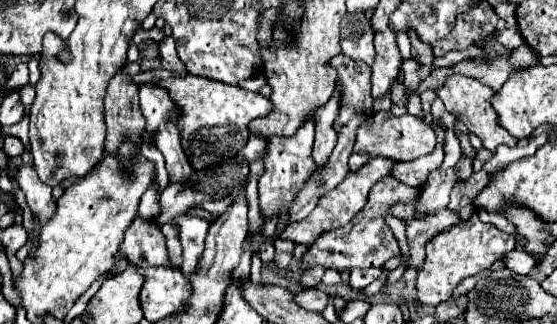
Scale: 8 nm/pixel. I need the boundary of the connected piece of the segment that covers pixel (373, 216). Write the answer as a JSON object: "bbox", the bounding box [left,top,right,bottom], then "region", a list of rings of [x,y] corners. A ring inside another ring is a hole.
{"bbox":[300,176,420,272],"region":[[[392,176],[382,178],[380,182],[376,182],[372,186],[372,190],[368,192],[368,202],[366,206],[360,210],[360,214],[356,214],[356,218],[352,218],[352,222],[348,222],[348,226],[332,230],[328,234],[322,234],[310,248],[308,252],[302,256],[300,260],[300,268],[302,270],[310,270],[314,266],[322,266],[322,268],[332,268],[338,272],[344,270],[352,270],[352,268],[382,268],[386,264],[386,260],[394,258],[400,254],[400,246],[392,236],[392,230],[386,226],[384,218],[388,214],[388,206],[394,202],[420,202],[420,188],[410,188],[402,182],[398,182]]]}

